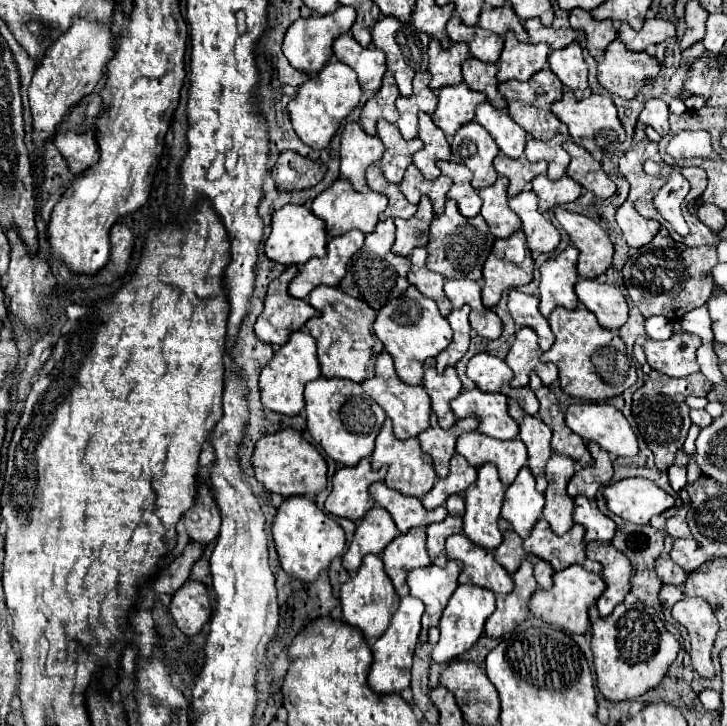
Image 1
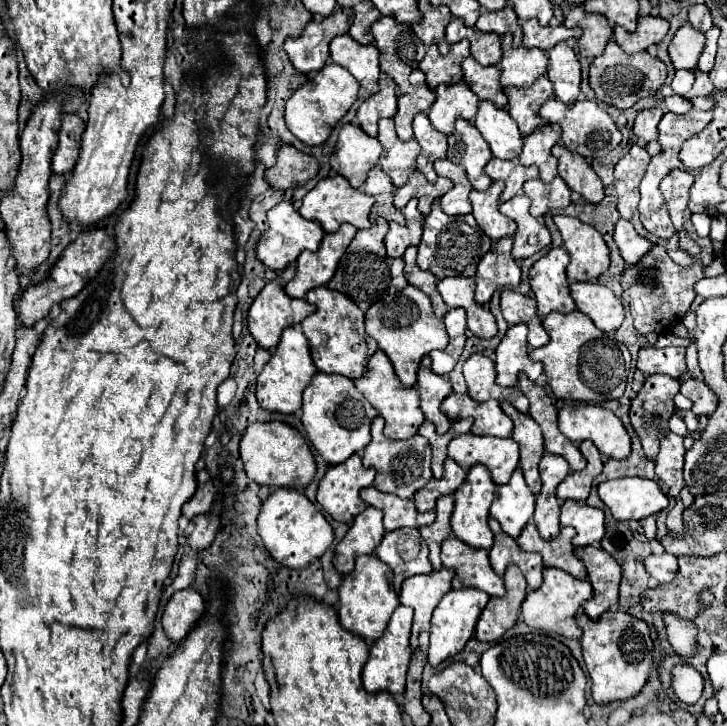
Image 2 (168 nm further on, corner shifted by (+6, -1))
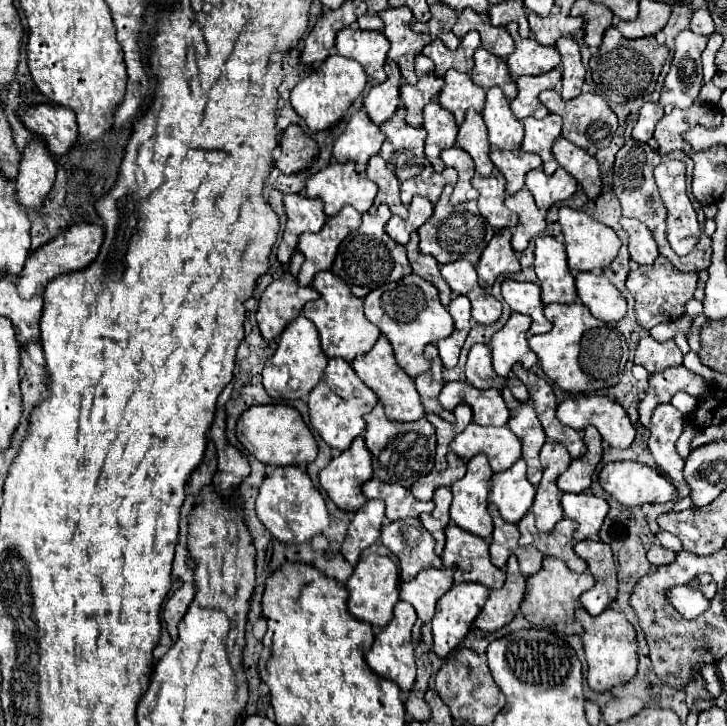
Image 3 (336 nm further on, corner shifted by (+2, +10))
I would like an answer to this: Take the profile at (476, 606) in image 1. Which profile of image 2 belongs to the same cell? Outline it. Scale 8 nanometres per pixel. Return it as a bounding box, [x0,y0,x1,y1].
[429,588,489,666]

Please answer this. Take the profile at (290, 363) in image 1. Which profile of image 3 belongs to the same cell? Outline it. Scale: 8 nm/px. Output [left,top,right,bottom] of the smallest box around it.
[263,315,329,401]

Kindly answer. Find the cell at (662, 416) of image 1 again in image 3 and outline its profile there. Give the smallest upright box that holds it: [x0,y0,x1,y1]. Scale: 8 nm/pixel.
[639,365,707,427]

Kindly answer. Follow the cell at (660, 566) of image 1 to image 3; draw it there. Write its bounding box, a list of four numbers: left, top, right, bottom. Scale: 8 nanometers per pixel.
[647,545,675,567]

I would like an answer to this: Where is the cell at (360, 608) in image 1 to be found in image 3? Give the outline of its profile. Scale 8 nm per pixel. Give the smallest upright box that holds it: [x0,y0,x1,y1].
[345,543,399,627]

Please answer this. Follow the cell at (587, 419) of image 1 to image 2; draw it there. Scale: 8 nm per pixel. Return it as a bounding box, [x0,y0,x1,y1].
[559,404,631,458]

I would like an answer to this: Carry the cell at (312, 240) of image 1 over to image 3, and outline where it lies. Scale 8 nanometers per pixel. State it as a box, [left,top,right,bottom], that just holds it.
[277,195,327,265]

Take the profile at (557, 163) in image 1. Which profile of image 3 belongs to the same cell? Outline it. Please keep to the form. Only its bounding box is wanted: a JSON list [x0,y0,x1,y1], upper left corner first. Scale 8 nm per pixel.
[521,115,561,175]

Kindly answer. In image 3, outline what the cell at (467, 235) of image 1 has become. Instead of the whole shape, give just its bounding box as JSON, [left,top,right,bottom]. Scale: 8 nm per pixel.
[419,187,493,265]

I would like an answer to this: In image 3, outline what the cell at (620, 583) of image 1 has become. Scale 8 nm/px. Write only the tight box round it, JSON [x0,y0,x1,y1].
[575,539,617,613]

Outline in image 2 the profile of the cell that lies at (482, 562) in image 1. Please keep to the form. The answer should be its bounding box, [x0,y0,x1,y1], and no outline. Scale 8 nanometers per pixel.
[441,536,505,596]

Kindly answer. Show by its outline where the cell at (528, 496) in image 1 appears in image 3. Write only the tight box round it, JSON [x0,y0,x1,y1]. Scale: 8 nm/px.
[489,459,535,523]

